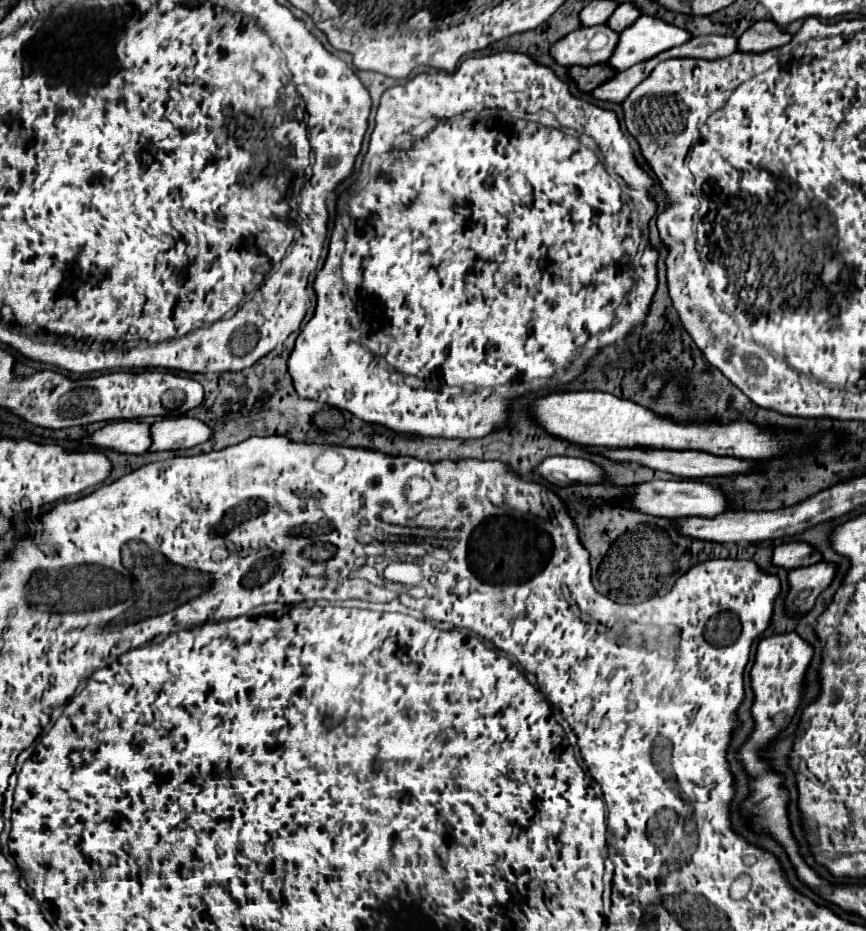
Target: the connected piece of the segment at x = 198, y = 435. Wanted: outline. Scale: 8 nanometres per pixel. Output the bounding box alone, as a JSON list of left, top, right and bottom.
[149,417,211,451]

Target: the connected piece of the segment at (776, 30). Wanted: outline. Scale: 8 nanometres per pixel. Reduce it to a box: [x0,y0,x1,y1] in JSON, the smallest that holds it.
[739,21,791,51]

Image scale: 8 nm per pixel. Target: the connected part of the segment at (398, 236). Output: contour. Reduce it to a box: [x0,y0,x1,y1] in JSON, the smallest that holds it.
[287,51,659,439]

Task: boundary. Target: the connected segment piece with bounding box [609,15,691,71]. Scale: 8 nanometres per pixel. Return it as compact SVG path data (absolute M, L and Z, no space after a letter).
M641 15L631 27L621 33L617 49L609 63L613 69L623 71L643 59L659 55L665 49L683 45L687 39L691 39L689 31L675 27L663 19Z

